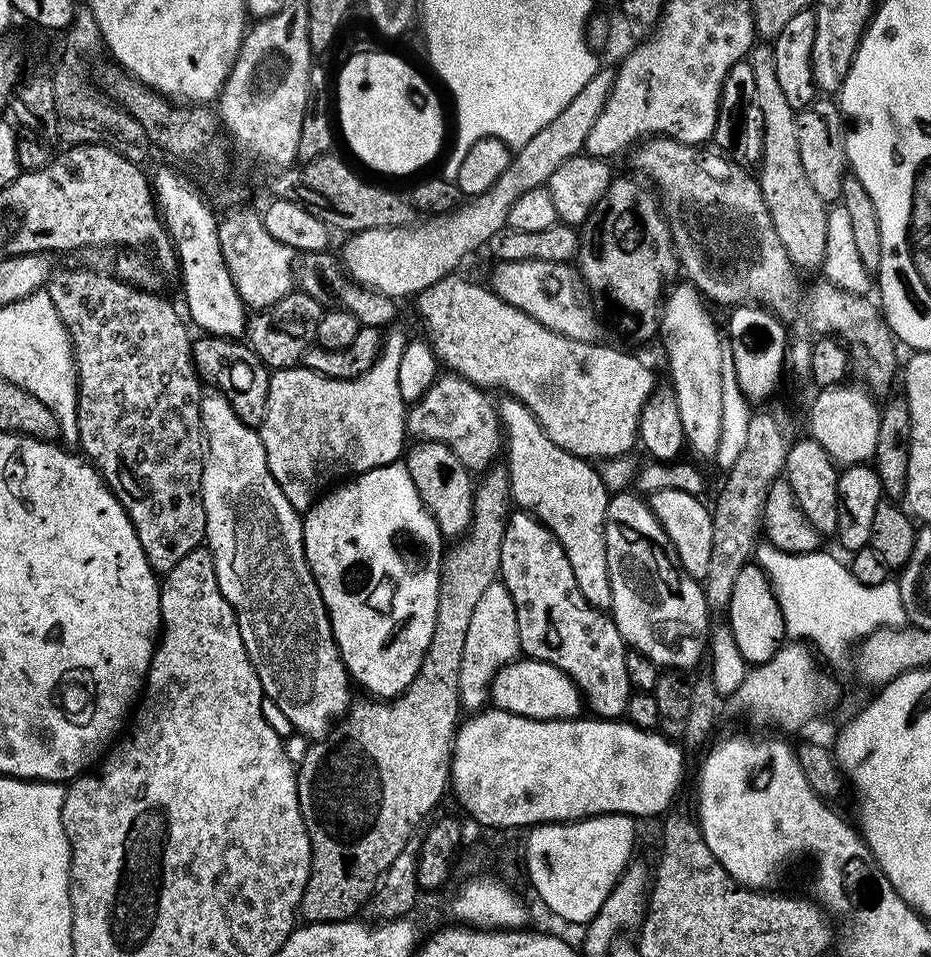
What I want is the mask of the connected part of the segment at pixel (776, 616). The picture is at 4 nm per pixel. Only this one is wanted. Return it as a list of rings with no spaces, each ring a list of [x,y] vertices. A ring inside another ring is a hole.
[[[749,562],[739,571],[738,578],[734,581],[733,594],[730,596],[726,623],[732,629],[734,642],[738,642],[738,650],[742,650],[742,658],[749,666],[774,658],[774,654],[785,643],[782,610],[772,592],[768,575],[762,571],[759,564]]]

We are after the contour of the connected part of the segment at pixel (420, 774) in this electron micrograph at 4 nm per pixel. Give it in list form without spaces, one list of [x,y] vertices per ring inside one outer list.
[[[494,466],[490,468],[481,479],[483,479],[482,482],[480,483],[479,481],[474,490],[475,500],[471,526],[464,536],[453,543],[455,544],[453,547],[451,545],[443,553],[441,559],[439,613],[436,616],[434,638],[431,639],[431,644],[427,648],[426,654],[423,656],[422,666],[419,668],[414,682],[398,697],[388,698],[383,702],[368,702],[372,704],[364,704],[358,708],[353,707],[349,709],[343,719],[333,727],[330,735],[327,738],[321,739],[319,742],[313,743],[311,747],[309,747],[308,753],[304,755],[304,760],[298,764],[298,771],[296,774],[298,802],[302,810],[302,818],[304,819],[306,830],[308,831],[308,837],[312,843],[312,872],[308,876],[308,885],[304,891],[304,896],[300,899],[299,915],[309,924],[353,919],[353,917],[359,913],[356,911],[358,911],[359,908],[361,911],[361,909],[367,905],[369,898],[371,898],[373,892],[376,891],[377,884],[379,884],[382,877],[386,874],[386,870],[390,870],[390,862],[394,862],[394,858],[398,858],[398,854],[402,854],[402,850],[413,839],[412,831],[435,810],[436,803],[444,796],[444,791],[446,793],[449,791],[449,773],[447,771],[432,772],[432,760],[436,760],[440,756],[440,764],[444,767],[444,770],[451,769],[456,729],[458,727],[458,721],[461,719],[460,712],[462,713],[460,682],[466,633],[470,628],[470,619],[471,615],[474,614],[475,605],[478,603],[479,599],[482,598],[483,591],[486,590],[487,586],[494,584],[499,577],[502,535],[505,534],[505,526],[512,510],[511,488],[509,486],[507,469],[502,466]]]

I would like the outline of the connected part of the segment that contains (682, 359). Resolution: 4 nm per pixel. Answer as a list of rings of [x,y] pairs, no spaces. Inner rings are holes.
[[[683,282],[676,289],[667,293],[662,304],[660,327],[663,335],[668,335],[672,345],[668,348],[668,376],[672,379],[670,391],[675,396],[678,414],[685,430],[685,438],[690,448],[700,456],[715,457],[719,448],[720,436],[723,434],[724,409],[724,368],[726,372],[726,344],[722,332],[716,329],[712,316],[708,313],[705,297],[691,282]]]

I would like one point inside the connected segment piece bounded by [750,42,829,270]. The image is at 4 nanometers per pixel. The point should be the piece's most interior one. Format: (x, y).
(800, 217)

